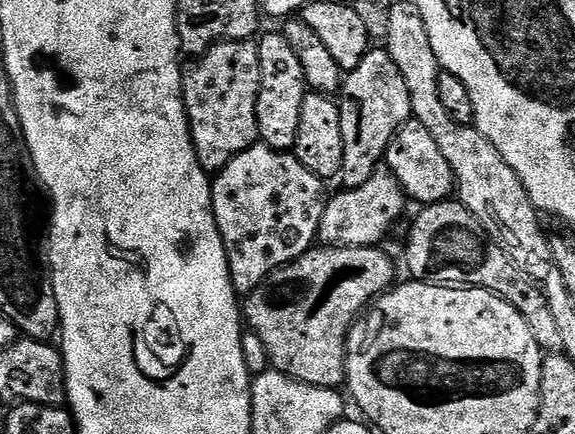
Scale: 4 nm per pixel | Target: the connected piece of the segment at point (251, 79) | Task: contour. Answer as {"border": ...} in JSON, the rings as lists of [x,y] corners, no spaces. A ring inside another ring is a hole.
{"border":[[[220,41],[194,63],[188,64],[183,74],[183,98],[191,128],[197,159],[208,174],[214,175],[225,168],[241,151],[259,141],[257,127],[257,99],[261,91],[261,55],[258,44],[249,41]]]}

